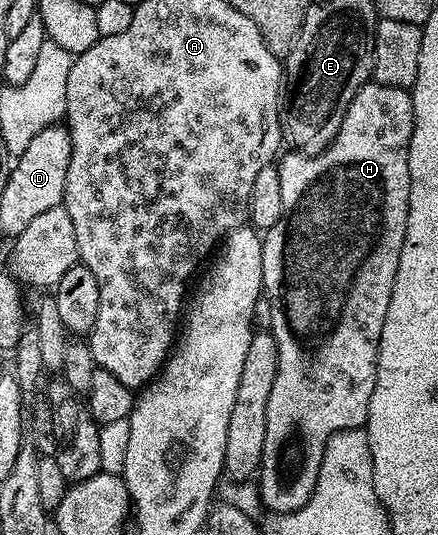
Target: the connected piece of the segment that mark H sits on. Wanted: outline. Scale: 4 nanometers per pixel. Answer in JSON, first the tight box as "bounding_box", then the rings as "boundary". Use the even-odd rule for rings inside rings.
{"bounding_box":[257,81,413,515],"boundary":[[[369,81],[360,91],[353,97],[353,101],[349,105],[349,109],[345,113],[345,117],[341,121],[341,129],[337,133],[337,137],[324,149],[316,155],[304,155],[302,153],[287,153],[278,160],[277,166],[279,176],[281,177],[281,205],[283,212],[277,221],[277,225],[266,228],[263,235],[263,252],[261,253],[261,269],[263,270],[263,295],[265,303],[271,306],[271,324],[269,330],[272,337],[277,341],[277,378],[273,380],[273,389],[269,392],[269,406],[265,409],[265,449],[263,450],[263,460],[257,472],[257,486],[259,489],[259,502],[264,508],[268,507],[268,512],[283,515],[286,511],[296,511],[301,509],[301,505],[305,505],[309,501],[309,497],[313,493],[313,489],[317,485],[317,477],[321,473],[321,461],[325,457],[325,449],[327,442],[334,437],[339,431],[350,431],[359,429],[367,422],[367,414],[369,413],[369,397],[373,397],[373,385],[377,377],[377,353],[379,352],[379,342],[381,341],[381,325],[385,325],[385,313],[389,313],[389,297],[393,293],[393,281],[397,273],[397,265],[401,257],[401,249],[405,241],[405,229],[407,228],[407,214],[409,213],[409,185],[411,178],[409,177],[409,141],[413,133],[413,101],[408,88],[394,87],[393,85],[381,85],[380,83]]]}

